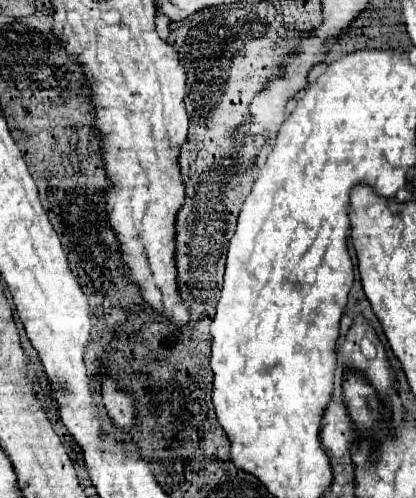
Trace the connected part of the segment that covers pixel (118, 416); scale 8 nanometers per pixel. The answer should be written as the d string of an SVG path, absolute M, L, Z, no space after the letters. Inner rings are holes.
M104 378L104 382L102 382L102 396L104 396L104 406L106 406L112 422L128 432L134 424L132 398L126 392L122 392L116 386L116 382L110 378Z

